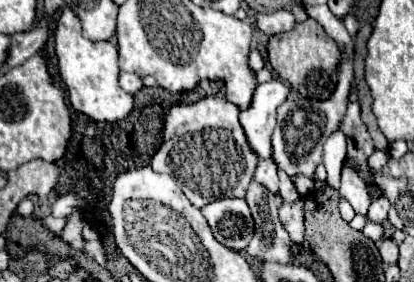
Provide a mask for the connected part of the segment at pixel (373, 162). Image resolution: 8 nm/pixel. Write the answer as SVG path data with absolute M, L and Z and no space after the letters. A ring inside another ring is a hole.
M376 150L368 159L368 166L374 170L381 170L389 160L389 153Z

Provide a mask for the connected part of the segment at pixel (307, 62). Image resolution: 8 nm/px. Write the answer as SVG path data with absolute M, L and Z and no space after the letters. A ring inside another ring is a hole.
M308 17L306 21L296 23L292 31L272 35L268 39L266 53L268 53L268 63L278 73L278 77L288 81L292 89L300 91L302 97L328 99L328 95L332 95L332 91L336 89L336 81L338 81L336 65L340 61L340 51L334 39L326 35L326 31L316 19Z

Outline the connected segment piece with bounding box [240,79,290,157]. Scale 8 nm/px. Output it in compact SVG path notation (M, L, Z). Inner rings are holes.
M278 79L262 83L256 87L250 105L240 111L242 129L256 157L272 155L270 135L276 125L276 109L286 99L288 91L290 89Z

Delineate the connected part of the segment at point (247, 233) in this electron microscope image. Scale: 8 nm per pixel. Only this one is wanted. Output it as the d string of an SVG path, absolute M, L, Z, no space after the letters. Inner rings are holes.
M244 199L212 201L202 207L202 215L206 217L216 241L234 251L244 251L248 247L254 233L254 221Z

